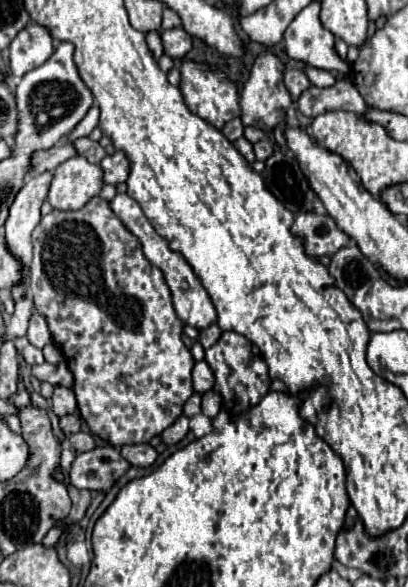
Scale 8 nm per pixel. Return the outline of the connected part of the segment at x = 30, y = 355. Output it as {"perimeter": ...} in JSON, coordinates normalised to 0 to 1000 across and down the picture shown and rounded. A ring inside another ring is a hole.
{"perimeter":[[[66,586],[51,603],[56,603],[56,610],[61,610],[61,617],[66,617],[71,624],[81,624],[81,620],[105,620],[105,617],[110,617],[110,613],[105,613],[105,600],[100,600],[96,593],[76,589],[76,586]]]}

